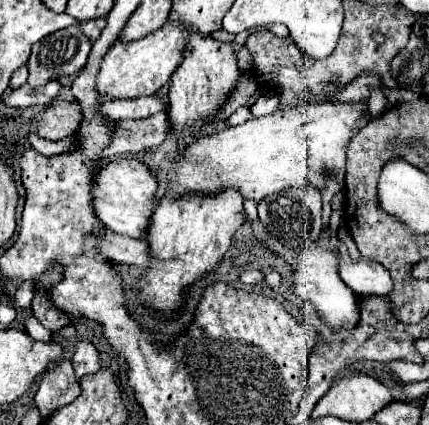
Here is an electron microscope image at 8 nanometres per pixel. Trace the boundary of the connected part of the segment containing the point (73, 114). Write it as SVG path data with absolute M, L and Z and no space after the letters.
M54 101L48 105L44 111L40 125L38 125L38 135L50 141L60 141L78 131L82 123L82 109L80 103L74 101Z

